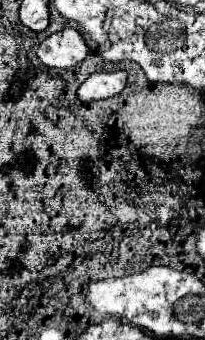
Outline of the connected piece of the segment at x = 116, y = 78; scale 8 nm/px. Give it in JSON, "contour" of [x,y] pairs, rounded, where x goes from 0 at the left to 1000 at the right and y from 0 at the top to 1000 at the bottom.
{"contour":[[[561,209],[561,215],[454,215],[415,232],[415,244],[385,256],[376,279],[405,303],[473,297],[473,291],[532,291],[561,285],[600,268],[620,244],[620,215],[610,209]]]}

